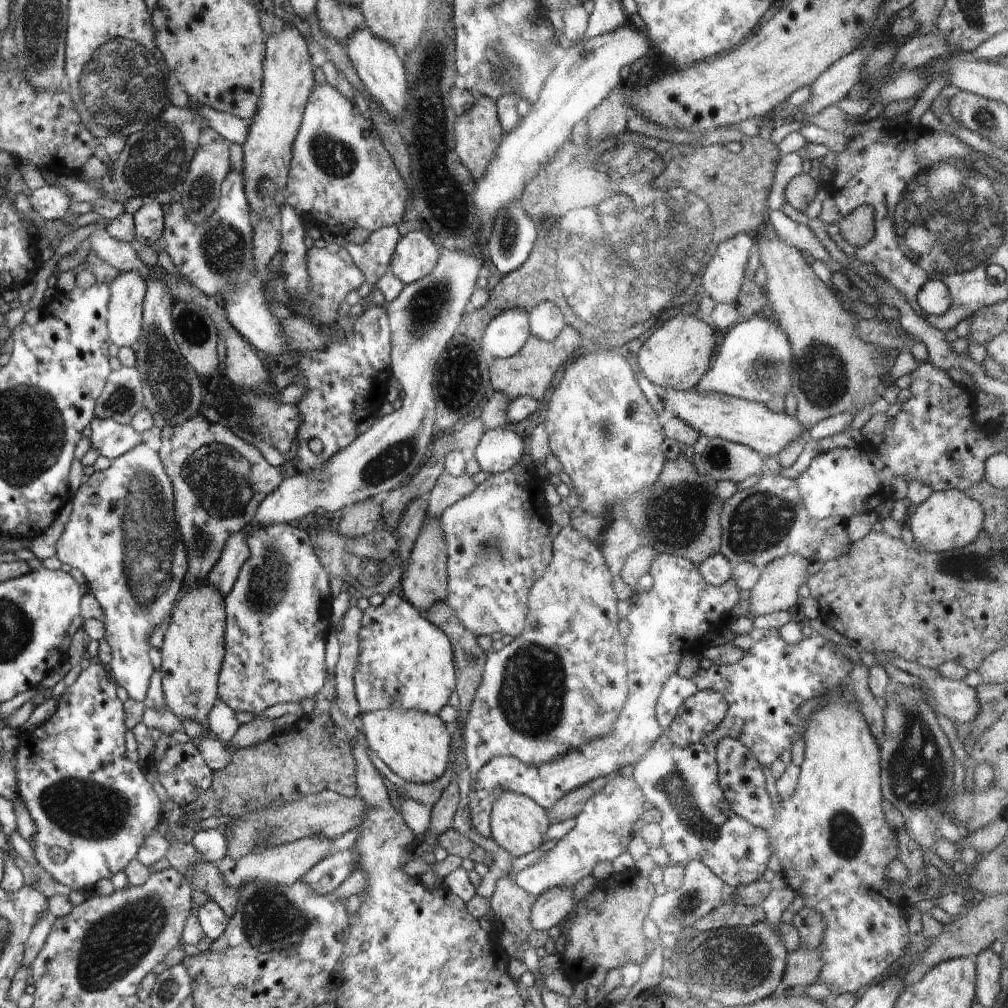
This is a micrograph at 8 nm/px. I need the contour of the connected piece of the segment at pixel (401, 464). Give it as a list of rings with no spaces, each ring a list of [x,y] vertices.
[[[475,250],[470,254],[460,251],[442,252],[436,266],[424,278],[404,285],[402,292],[392,302],[385,304],[391,330],[391,369],[394,378],[400,384],[402,406],[383,418],[379,419],[377,416],[370,418],[373,423],[366,432],[360,433],[345,449],[338,451],[316,471],[304,475],[296,473],[288,477],[285,476],[278,488],[260,503],[249,524],[242,531],[229,535],[220,558],[207,576],[207,582],[217,588],[224,597],[232,590],[238,573],[241,572],[241,566],[251,555],[247,538],[254,529],[267,527],[272,523],[292,522],[292,520],[304,518],[312,512],[336,512],[336,510],[343,510],[366,499],[383,497],[391,490],[402,486],[424,464],[424,460],[433,446],[433,440],[442,432],[437,428],[434,420],[436,404],[434,404],[434,396],[432,396],[433,376],[437,369],[439,356],[446,349],[449,340],[458,332],[462,314],[466,309],[465,306],[476,288],[476,279],[479,277],[478,272],[480,272],[482,264],[482,256],[476,256],[476,252]]]

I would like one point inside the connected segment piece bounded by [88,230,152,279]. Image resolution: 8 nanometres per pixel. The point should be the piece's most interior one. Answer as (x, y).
(122, 255)

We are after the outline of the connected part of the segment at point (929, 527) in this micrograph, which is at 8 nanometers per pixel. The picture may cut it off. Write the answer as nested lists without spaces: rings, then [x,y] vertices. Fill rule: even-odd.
[[[933,491],[928,500],[917,506],[907,526],[913,532],[915,544],[922,550],[941,553],[965,547],[983,535],[984,517],[981,504],[964,491]]]

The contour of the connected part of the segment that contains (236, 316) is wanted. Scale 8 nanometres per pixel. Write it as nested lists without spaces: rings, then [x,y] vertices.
[[[230,171],[221,184],[218,208],[204,221],[197,225],[186,216],[182,203],[171,202],[170,212],[164,215],[165,229],[163,232],[166,240],[165,251],[168,252],[172,262],[178,268],[181,278],[188,281],[200,292],[215,297],[221,301],[227,310],[228,320],[232,326],[256,350],[263,350],[270,354],[281,354],[285,350],[285,338],[281,332],[280,321],[268,310],[263,297],[262,278],[253,272],[253,227],[254,220],[245,192],[244,178],[241,173]]]

